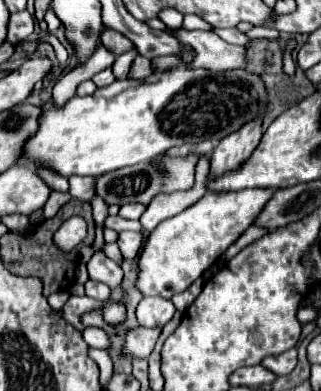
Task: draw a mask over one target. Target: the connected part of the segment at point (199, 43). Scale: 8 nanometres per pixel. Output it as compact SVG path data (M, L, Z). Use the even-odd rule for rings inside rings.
M176 31L180 43L188 43L196 51L194 67L208 71L228 71L228 69L246 69L248 55L244 47L232 47L224 43L212 31Z

